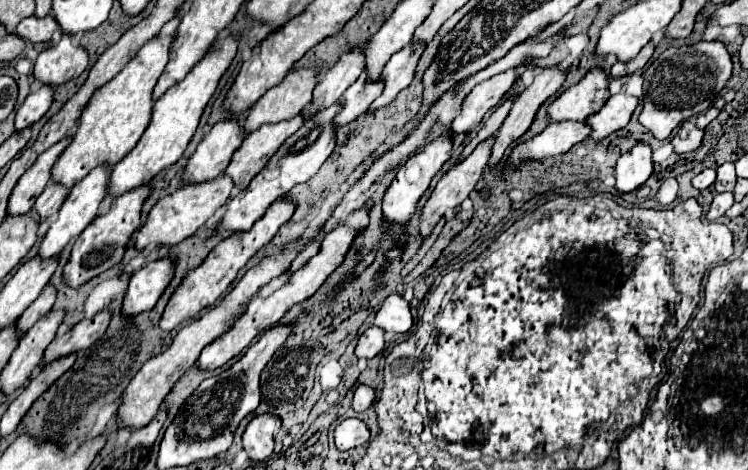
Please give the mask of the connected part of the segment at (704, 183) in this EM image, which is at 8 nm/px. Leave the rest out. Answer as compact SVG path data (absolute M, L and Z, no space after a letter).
M705 169L705 171L701 171L697 177L693 177L693 187L697 187L697 189L705 189L705 187L709 187L711 183L715 181L715 169Z

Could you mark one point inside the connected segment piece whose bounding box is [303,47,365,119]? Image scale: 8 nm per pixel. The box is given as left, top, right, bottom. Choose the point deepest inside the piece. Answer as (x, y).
(345, 72)

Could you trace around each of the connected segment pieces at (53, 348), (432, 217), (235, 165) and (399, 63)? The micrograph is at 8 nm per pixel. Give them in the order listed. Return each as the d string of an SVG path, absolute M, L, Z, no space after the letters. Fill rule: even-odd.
M103 309L95 317L79 321L71 331L55 337L49 343L49 347L45 349L41 367L45 367L45 363L53 363L53 359L61 359L61 357L71 355L71 353L77 353L81 349L89 349L107 331L109 319L111 319L109 309Z
M495 135L481 141L475 151L455 163L437 183L435 191L431 193L427 205L423 207L421 215L421 235L429 235L435 227L435 223L447 213L447 209L455 209L461 205L463 199L469 197L469 193L475 189L483 169L489 163L489 147L493 147Z
M301 115L281 121L275 125L261 125L257 131L249 133L239 147L239 151L233 155L229 167L225 169L225 175L229 175L237 189L249 187L251 179L267 165L269 157L281 147L281 143L291 137L299 127L303 125Z
M413 45L403 47L401 51L397 51L389 63L385 65L383 73L381 73L381 83L383 83L383 93L379 95L377 101L373 101L373 107L369 107L367 113L373 113L381 107L387 107L399 91L403 91L415 77L415 67L417 61L421 57L421 49L413 51Z

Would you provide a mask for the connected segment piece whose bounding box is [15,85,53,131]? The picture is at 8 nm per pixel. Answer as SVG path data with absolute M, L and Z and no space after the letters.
M41 85L39 89L31 91L25 99L25 103L17 109L17 117L15 117L15 129L21 131L25 129L27 125L39 121L47 109L51 107L51 101L53 101L53 87L45 87Z

